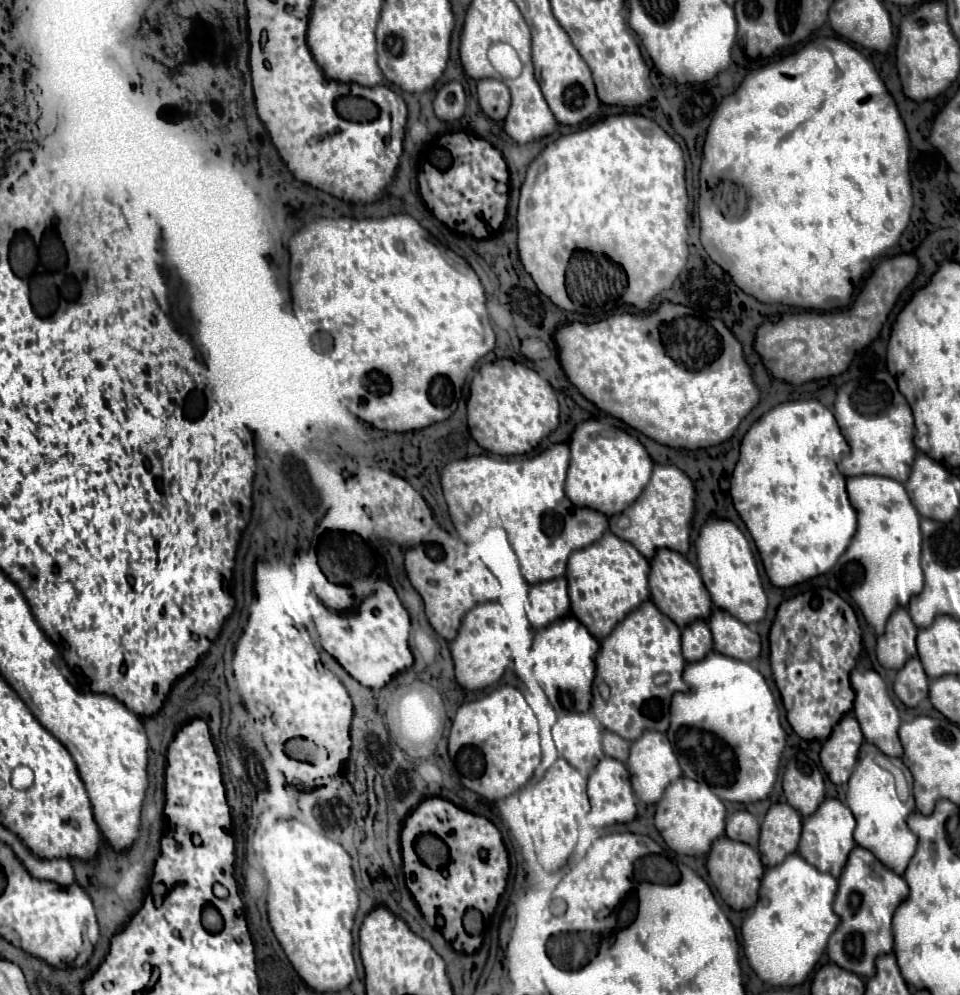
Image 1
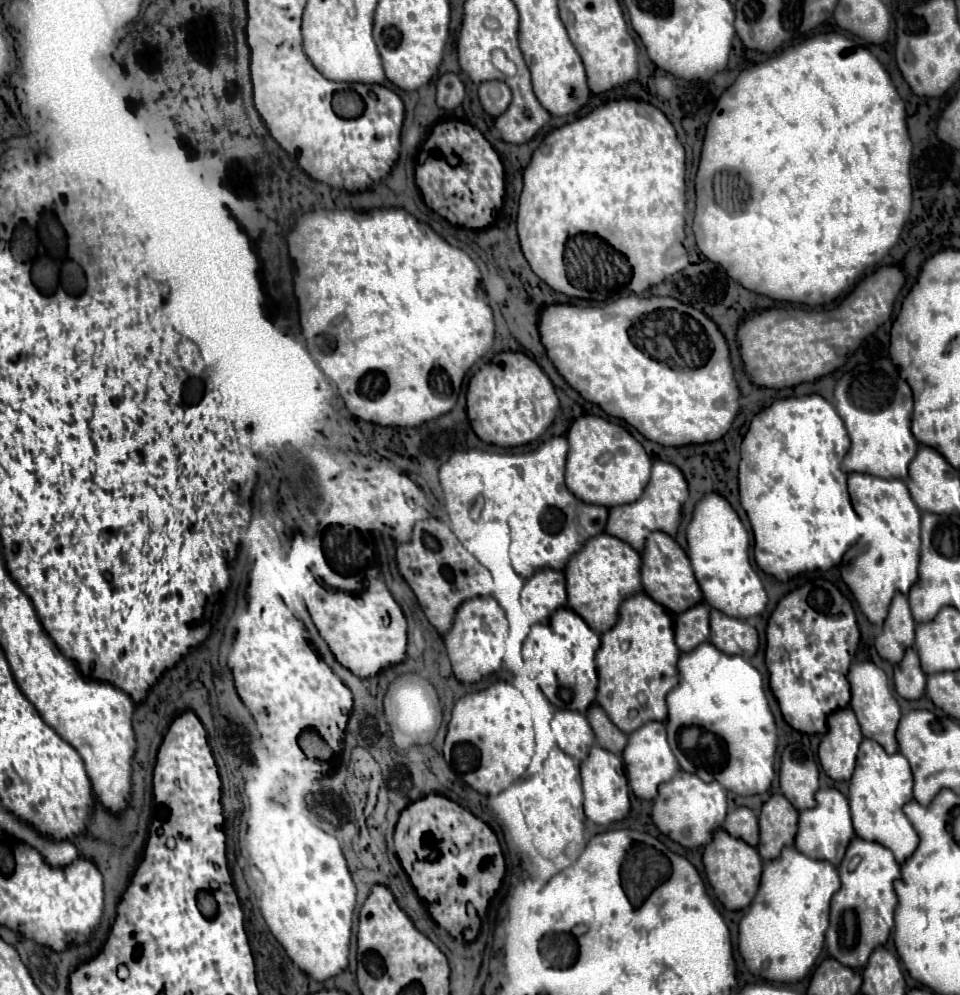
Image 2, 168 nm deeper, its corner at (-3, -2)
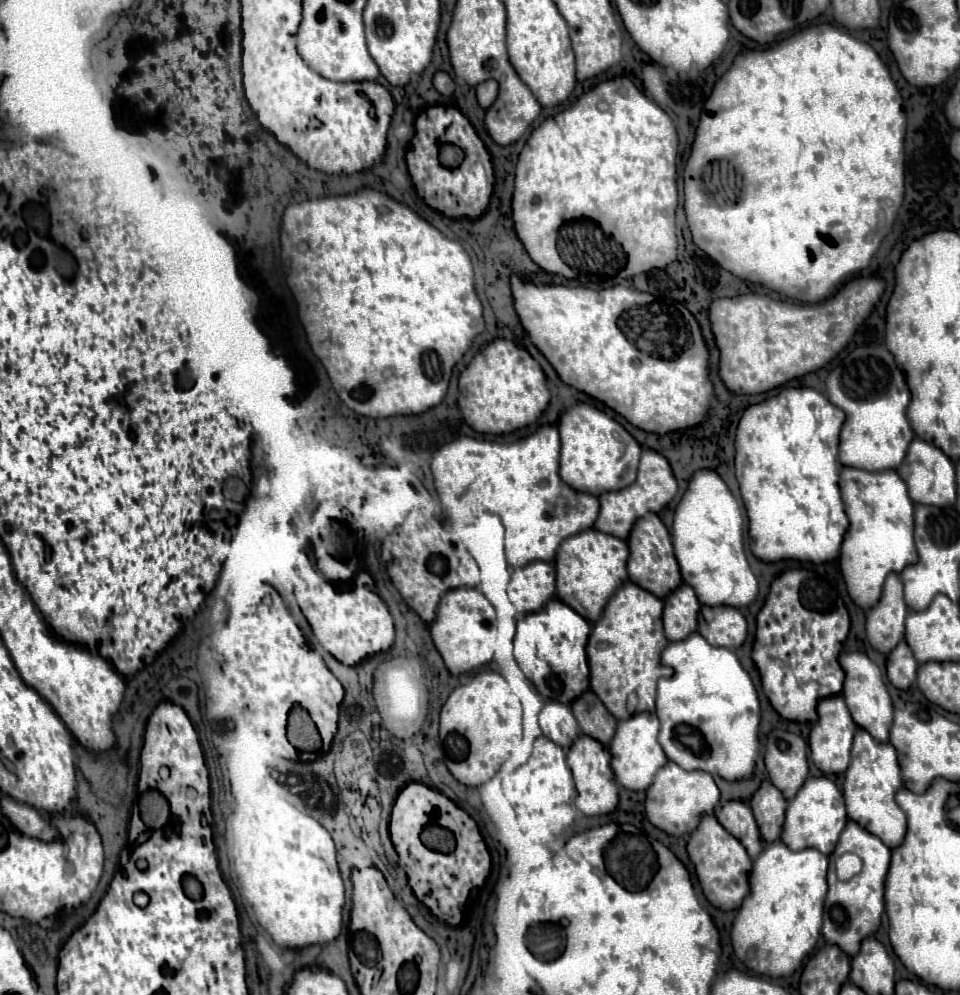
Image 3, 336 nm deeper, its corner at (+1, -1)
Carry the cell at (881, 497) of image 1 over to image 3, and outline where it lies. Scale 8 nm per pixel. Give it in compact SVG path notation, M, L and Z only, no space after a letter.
M844 467L840 473L840 491L850 519L850 527L840 551L840 571L852 601L862 609L870 609L872 605L876 605L876 601L880 601L880 589L884 587L884 577L888 577L888 573L902 573L904 567L914 565L918 561L918 553L914 547L914 503L908 497L904 481L892 469L870 473L862 469Z

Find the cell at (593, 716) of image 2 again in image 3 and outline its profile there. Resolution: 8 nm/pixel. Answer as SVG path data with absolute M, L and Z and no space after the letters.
M586 691L570 707L584 735L600 741L602 745L610 745L616 733L618 721L608 713L608 709L602 705L602 701L592 691Z

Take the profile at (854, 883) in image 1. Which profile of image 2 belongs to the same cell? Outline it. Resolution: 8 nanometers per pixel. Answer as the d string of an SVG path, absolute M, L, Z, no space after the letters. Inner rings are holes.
M854 836L844 860L838 866L838 872L842 888L832 896L826 948L828 954L844 966L860 970L866 966L872 950L888 940L890 930L894 926L894 908L898 902L894 892L894 880L900 878L900 864L886 846ZM852 856L860 856L862 862L854 872L848 872L848 862L852 860Z

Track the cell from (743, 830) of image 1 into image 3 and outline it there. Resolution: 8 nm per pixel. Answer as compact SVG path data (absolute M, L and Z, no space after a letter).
M728 801L720 813L716 813L720 825L724 825L724 829L728 829L728 833L732 833L748 851L748 855L752 859L756 859L762 849L764 849L764 843L760 839L760 833L758 833L758 825L754 821L754 815L752 815L752 809L748 807L748 803L742 803L742 801Z

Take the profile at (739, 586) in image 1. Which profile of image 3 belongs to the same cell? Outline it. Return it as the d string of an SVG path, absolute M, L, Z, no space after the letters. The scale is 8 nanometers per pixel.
M698 471L690 483L688 491L684 493L682 501L676 507L674 513L674 525L672 525L672 543L674 553L680 565L680 573L686 585L692 585L696 595L700 597L702 605L728 605L734 609L750 605L758 595L758 581L746 561L744 555L744 543L742 543L742 515L738 509L736 499L728 491L726 483L716 475L714 471Z

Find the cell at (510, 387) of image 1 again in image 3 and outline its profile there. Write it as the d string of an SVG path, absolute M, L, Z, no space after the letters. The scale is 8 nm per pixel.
M496 339L460 373L458 405L464 421L478 433L508 435L534 423L550 403L550 391L540 365L512 341Z

